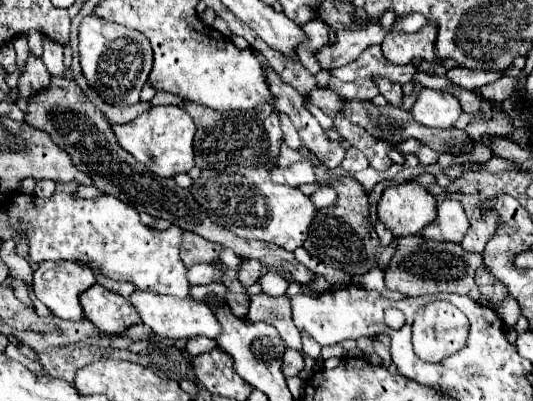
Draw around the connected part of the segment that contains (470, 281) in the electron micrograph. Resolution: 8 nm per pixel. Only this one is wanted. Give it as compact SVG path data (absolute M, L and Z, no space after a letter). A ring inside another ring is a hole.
M412 235L412 237L402 237L398 241L398 247L396 247L396 253L394 257L390 259L390 263L386 265L384 269L384 275L386 275L386 287L390 291L398 291L402 295L430 295L430 293L460 293L460 295L468 295L480 303L482 297L480 297L480 291L478 291L478 285L474 283L474 273L478 267L484 267L482 265L482 255L480 253L466 253L460 245L456 243L434 243L434 241L426 241L422 239L420 235Z

